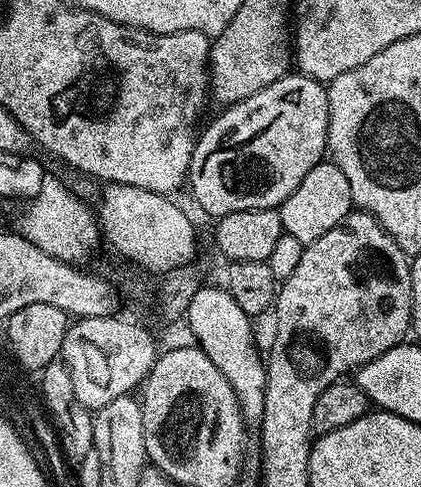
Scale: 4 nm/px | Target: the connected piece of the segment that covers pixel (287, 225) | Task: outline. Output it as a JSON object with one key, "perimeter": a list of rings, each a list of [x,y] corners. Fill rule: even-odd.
{"perimeter":[[[323,160],[299,183],[299,188],[287,196],[287,200],[279,207],[281,211],[281,228],[284,233],[295,236],[295,240],[311,243],[319,240],[331,228],[341,225],[347,215],[354,213],[351,184],[347,184],[347,176],[339,172],[332,160]]]}

